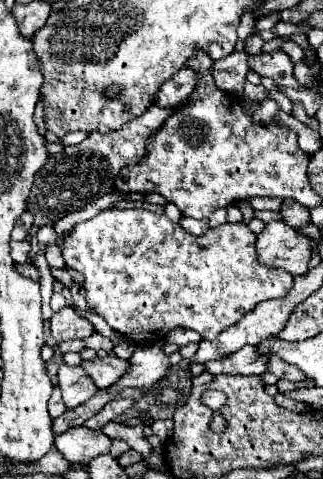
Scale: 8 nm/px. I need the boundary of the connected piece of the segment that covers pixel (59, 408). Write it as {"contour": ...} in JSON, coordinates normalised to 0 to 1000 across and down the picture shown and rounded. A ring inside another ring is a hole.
{"contour":[[[167,806],[167,818],[161,818],[161,831],[149,839],[149,860],[155,860],[155,873],[173,877],[180,868],[192,868],[204,860],[204,848],[192,839],[192,818],[180,806]]]}

